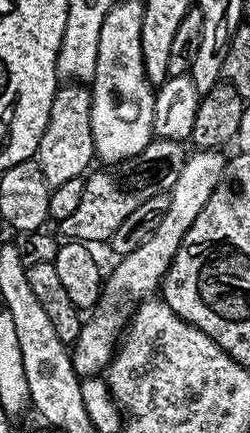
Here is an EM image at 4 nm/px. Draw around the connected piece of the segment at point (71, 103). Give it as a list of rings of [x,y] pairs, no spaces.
[[[61,85],[57,88],[47,129],[43,129],[43,137],[39,141],[35,156],[39,169],[43,169],[43,177],[47,177],[47,185],[51,189],[63,185],[63,181],[82,178],[90,170],[89,162],[94,162],[91,137],[92,101],[93,96],[88,86]]]

